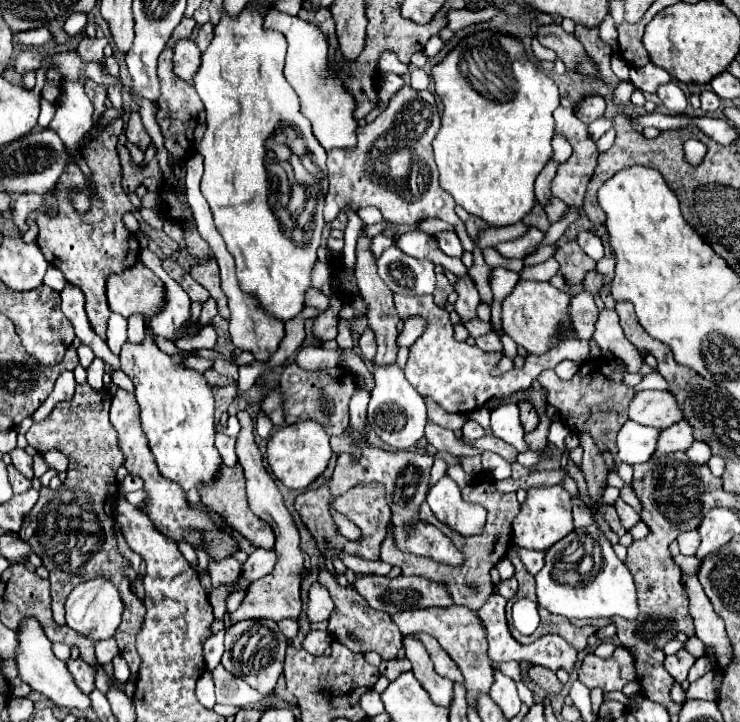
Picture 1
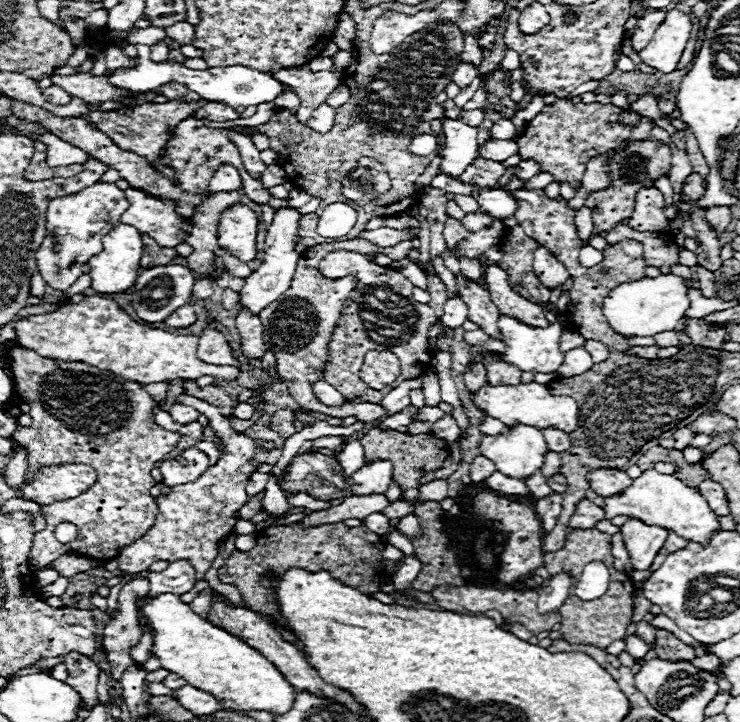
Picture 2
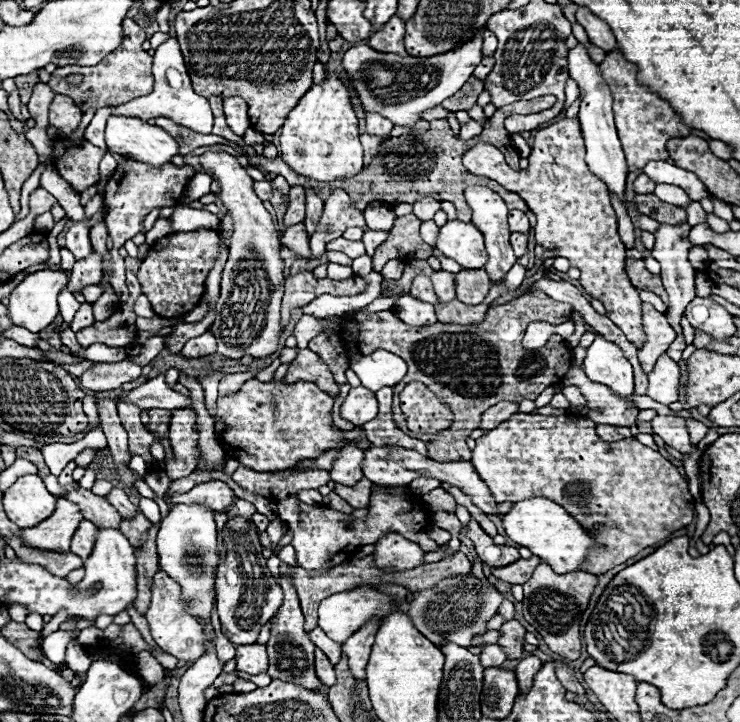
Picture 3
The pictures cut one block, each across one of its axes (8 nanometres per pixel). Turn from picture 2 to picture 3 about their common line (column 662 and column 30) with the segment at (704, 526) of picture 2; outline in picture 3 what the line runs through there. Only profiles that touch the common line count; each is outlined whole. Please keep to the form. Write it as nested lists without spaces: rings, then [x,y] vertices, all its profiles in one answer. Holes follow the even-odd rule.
[[[36,474],[20,476],[4,492],[4,510],[8,518],[20,528],[30,528],[46,520],[56,506],[56,496],[52,496],[44,482]]]

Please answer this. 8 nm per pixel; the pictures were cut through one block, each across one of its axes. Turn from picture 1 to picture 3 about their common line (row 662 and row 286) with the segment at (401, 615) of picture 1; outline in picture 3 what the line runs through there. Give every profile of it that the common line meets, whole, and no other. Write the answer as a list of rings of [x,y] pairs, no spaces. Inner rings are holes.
[[[462,270],[456,274],[456,298],[464,304],[482,304],[490,290],[490,278],[484,270]]]

